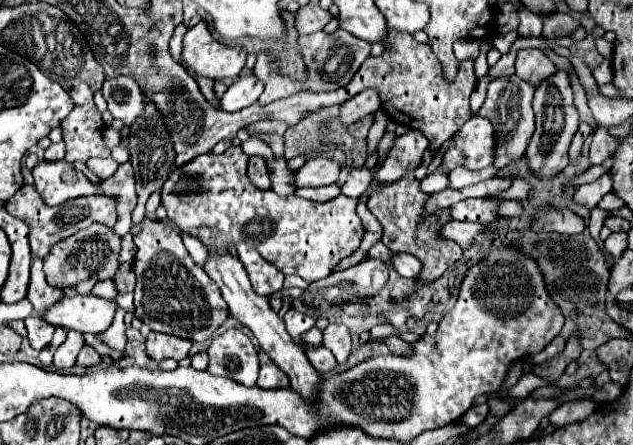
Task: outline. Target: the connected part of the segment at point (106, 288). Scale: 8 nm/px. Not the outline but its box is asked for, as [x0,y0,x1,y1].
[92,280,118,300]

